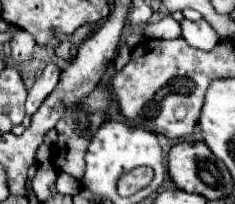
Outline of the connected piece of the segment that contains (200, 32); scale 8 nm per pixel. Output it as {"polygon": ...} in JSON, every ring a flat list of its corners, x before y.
{"polygon":[[184,19,182,21,182,37,192,47,202,49,202,51,210,51,218,43,218,35,210,29,210,25,204,19,202,21]]}

